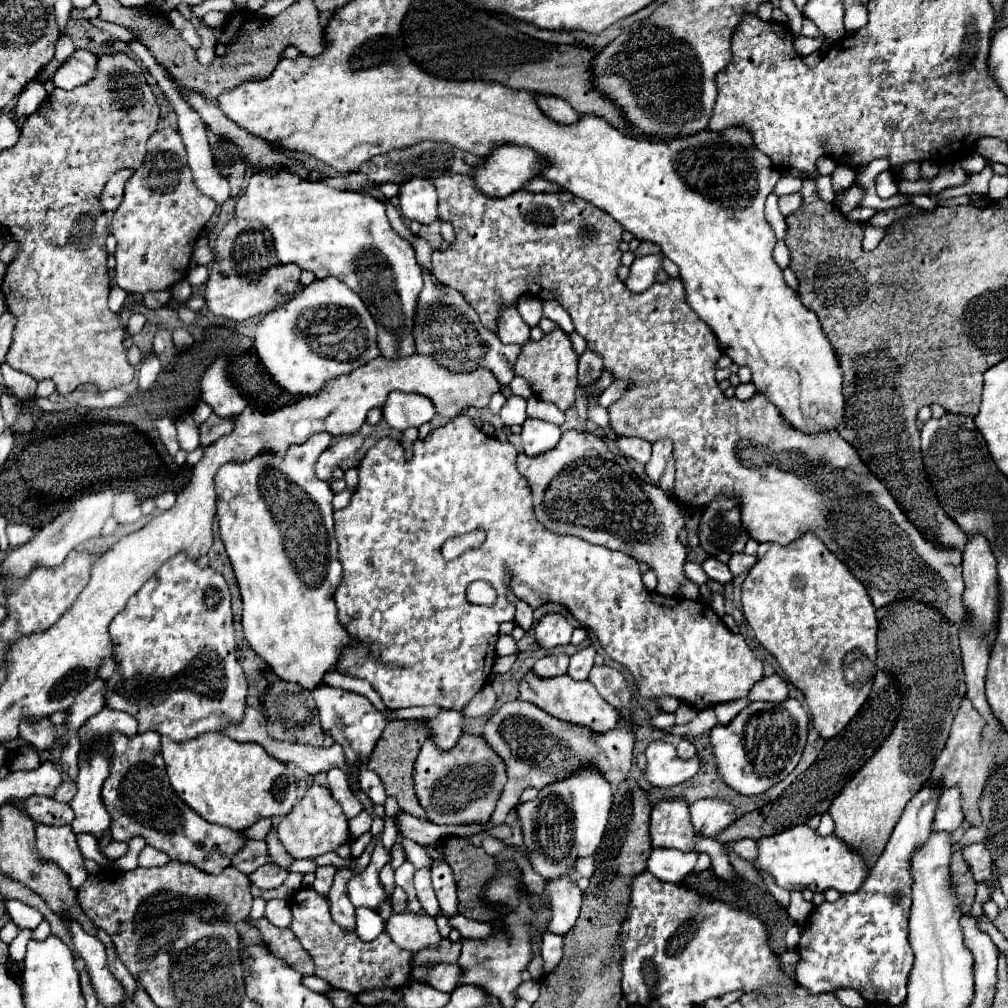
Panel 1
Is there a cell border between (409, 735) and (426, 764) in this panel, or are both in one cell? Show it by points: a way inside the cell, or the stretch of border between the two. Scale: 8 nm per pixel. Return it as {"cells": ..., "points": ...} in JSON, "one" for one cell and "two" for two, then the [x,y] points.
{"cells":"two","points":[[428,820],[426,811],[417,797],[413,775],[415,761],[419,756],[421,747],[430,738]]}

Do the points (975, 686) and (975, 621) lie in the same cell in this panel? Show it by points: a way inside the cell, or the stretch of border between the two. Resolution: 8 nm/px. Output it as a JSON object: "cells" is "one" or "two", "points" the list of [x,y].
{"cells":"one","points":[[969,654]]}

